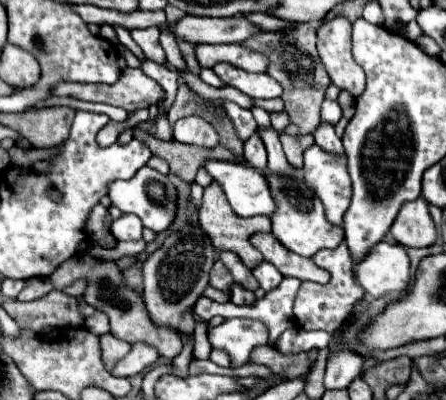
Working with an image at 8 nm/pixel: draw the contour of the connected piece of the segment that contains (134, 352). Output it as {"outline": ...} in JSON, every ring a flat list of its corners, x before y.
{"outline":[[135,343,131,351,115,365,111,373,117,377,131,377,131,375,145,371,147,367,151,367,157,361,159,361,159,351,155,351,155,347,147,343]]}

